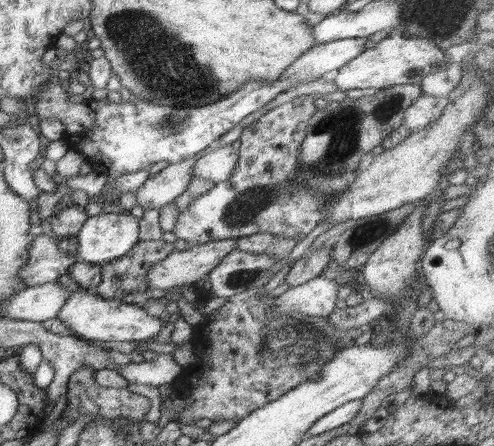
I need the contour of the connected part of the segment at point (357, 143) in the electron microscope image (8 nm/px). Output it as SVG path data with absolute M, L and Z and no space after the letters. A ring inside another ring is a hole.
M415 83L393 85L386 89L366 92L361 99L349 100L346 103L330 102L323 110L318 110L309 123L302 142L297 147L299 165L311 169L315 175L347 175L345 163L353 153L366 160L372 149L382 145L382 141L404 122L404 110L410 107L422 87Z

